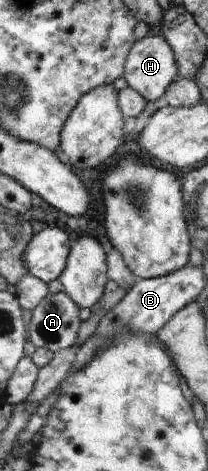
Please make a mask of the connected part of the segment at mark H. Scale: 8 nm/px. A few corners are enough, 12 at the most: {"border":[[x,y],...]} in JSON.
{"border":[[158,33],[135,40],[123,65],[126,85],[156,101],[178,73]]}

